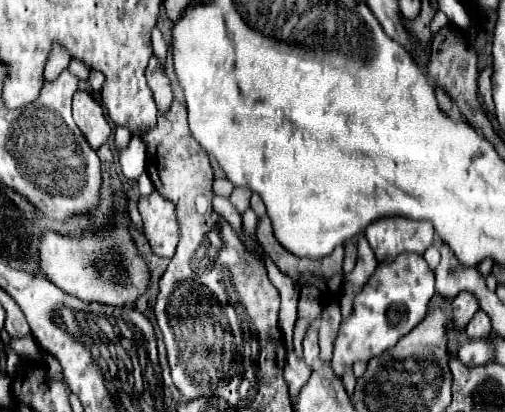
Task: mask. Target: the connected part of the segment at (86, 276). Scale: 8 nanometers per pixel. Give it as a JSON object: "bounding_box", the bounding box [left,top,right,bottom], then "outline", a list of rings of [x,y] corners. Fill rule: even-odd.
{"bounding_box":[40,221,148,305],"outline":[[[122,221],[122,227],[116,227],[110,233],[88,235],[82,239],[62,237],[62,235],[56,235],[54,231],[44,231],[40,239],[40,267],[56,287],[84,301],[98,301],[106,305],[132,305],[138,299],[138,295],[146,293],[148,289],[148,267],[146,267],[146,261],[136,255],[134,247],[128,245],[128,241],[130,241],[130,235],[126,231],[124,221]]]}

